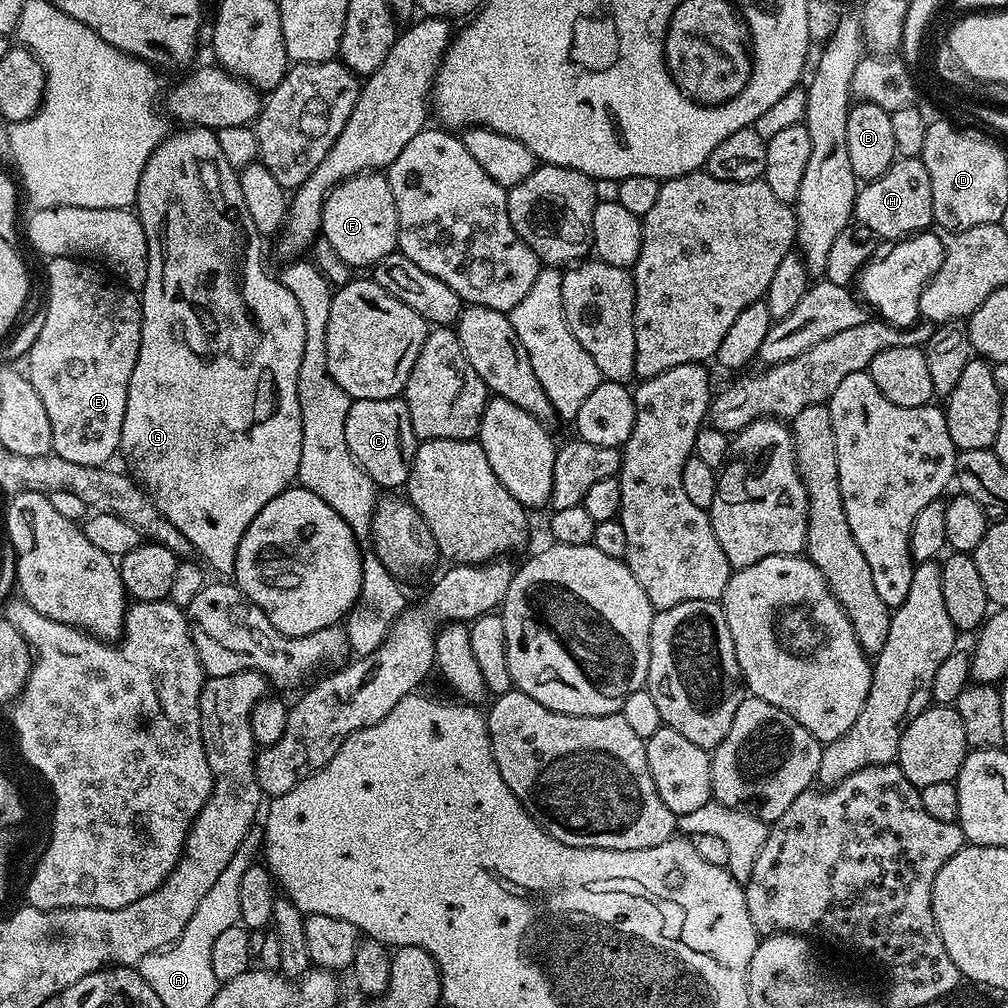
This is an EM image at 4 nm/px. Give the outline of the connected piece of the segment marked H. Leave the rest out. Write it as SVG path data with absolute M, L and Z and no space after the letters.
M901 156L886 174L867 181L856 193L854 220L865 233L897 242L933 227L934 190L930 190L930 170L919 156Z

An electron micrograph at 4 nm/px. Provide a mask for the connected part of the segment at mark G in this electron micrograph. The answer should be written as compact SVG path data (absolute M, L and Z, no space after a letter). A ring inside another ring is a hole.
M195 126L181 129L180 133L171 133L165 137L164 141L156 148L154 154L146 162L146 166L142 170L142 178L139 179L138 194L134 205L135 211L140 219L142 228L145 231L146 242L148 243L148 269L146 270L146 282L143 291L139 293L140 297L140 345L138 346L138 362L134 362L134 374L130 374L130 386L126 394L126 418L122 418L122 438L120 439L120 452L123 455L128 455L128 468L132 479L136 484L142 486L147 492L149 499L152 500L153 506L163 514L170 522L174 522L174 526L178 526L178 530L182 530L185 538L192 543L195 555L200 555L199 559L203 561L209 569L213 568L216 572L221 572L221 577L228 578L236 571L236 555L238 554L238 542L242 542L242 534L246 534L246 530L250 526L250 522L254 522L254 518L258 518L262 506L266 506L266 502L270 502L274 498L278 498L278 494L282 494L288 488L293 487L296 475L298 474L298 462L302 462L302 410L298 402L298 370L302 366L302 350L306 346L306 325L302 322L302 310L298 306L294 294L290 294L290 290L286 290L286 286L282 286L279 279L275 275L272 276L264 269L264 252L260 249L262 237L260 231L254 226L253 219L250 218L249 210L246 209L246 200L242 195L239 173L226 158L225 151L222 150L219 135L208 128L197 128Z

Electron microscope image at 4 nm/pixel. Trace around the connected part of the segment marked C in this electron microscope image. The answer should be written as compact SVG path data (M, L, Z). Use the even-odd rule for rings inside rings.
M366 398L353 400L346 414L346 446L381 489L400 490L410 478L417 446L408 404L402 398Z

